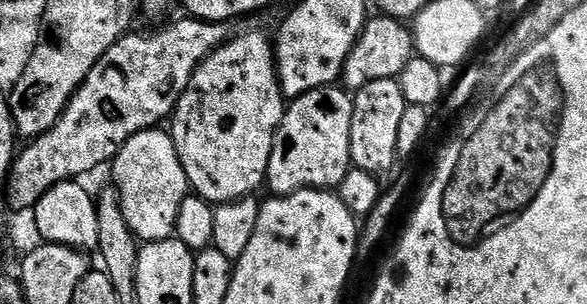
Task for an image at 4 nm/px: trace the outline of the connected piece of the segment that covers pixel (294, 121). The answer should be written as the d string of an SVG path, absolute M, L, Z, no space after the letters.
M337 84L308 91L293 98L286 106L280 127L272 143L265 184L274 195L294 193L298 189L337 190L338 184L352 168L353 96Z

